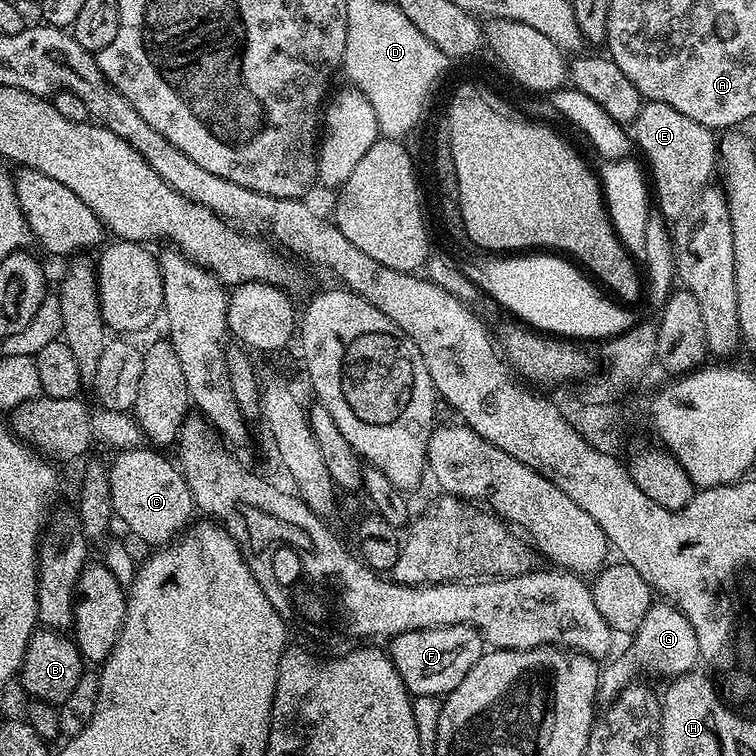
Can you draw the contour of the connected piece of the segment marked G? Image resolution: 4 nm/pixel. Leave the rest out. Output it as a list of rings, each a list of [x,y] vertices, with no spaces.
[[[654,602],[631,640],[632,646],[612,662],[605,663],[600,671],[597,701],[601,705],[611,704],[626,685],[635,683],[639,678],[654,676],[668,680],[693,671],[699,663],[698,636],[694,633],[694,626],[670,602]]]

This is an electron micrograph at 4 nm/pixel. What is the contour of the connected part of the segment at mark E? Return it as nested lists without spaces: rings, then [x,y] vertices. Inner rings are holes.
[[[649,100],[641,103],[638,118],[630,125],[631,135],[634,137],[635,147],[640,148],[644,155],[643,163],[650,173],[650,184],[654,189],[654,200],[658,209],[668,222],[675,222],[686,214],[696,195],[702,189],[709,187],[712,171],[718,168],[718,136],[715,131],[698,122],[694,118],[686,118],[686,114],[680,114],[674,110],[674,106],[666,106],[666,102],[654,102]]]

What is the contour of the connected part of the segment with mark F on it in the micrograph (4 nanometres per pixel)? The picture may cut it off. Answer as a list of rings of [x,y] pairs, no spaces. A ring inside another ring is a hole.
[[[451,624],[445,628],[423,628],[398,634],[387,641],[386,651],[412,696],[439,696],[443,698],[454,691],[458,682],[462,682],[462,678],[466,678],[466,674],[470,674],[470,670],[484,655],[486,645],[483,636],[476,628],[471,628],[469,624]]]

